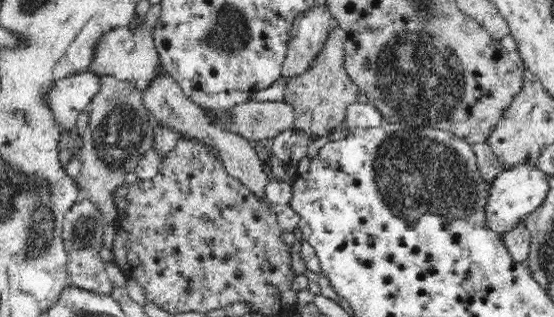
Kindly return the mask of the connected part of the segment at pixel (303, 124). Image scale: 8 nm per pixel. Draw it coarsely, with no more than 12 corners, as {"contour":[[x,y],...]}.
{"contour":[[330,31],[281,100],[312,138],[341,127],[359,87],[345,34]]}

